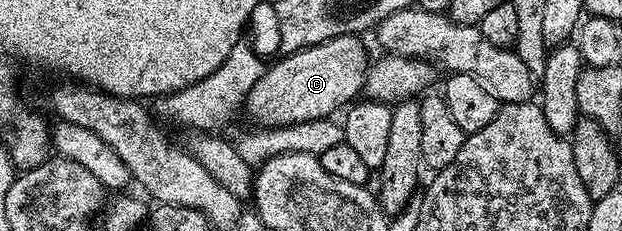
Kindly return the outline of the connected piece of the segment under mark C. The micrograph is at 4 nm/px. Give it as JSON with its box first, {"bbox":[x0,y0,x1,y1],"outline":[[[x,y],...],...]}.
{"bbox":[246,35,370,128],"outline":[[[359,35],[339,36],[318,46],[281,55],[277,64],[269,63],[265,67],[250,90],[246,112],[264,128],[285,128],[311,120],[326,120],[336,114],[332,112],[339,113],[361,95],[364,79],[368,76],[370,59],[360,40],[363,39]]]}

